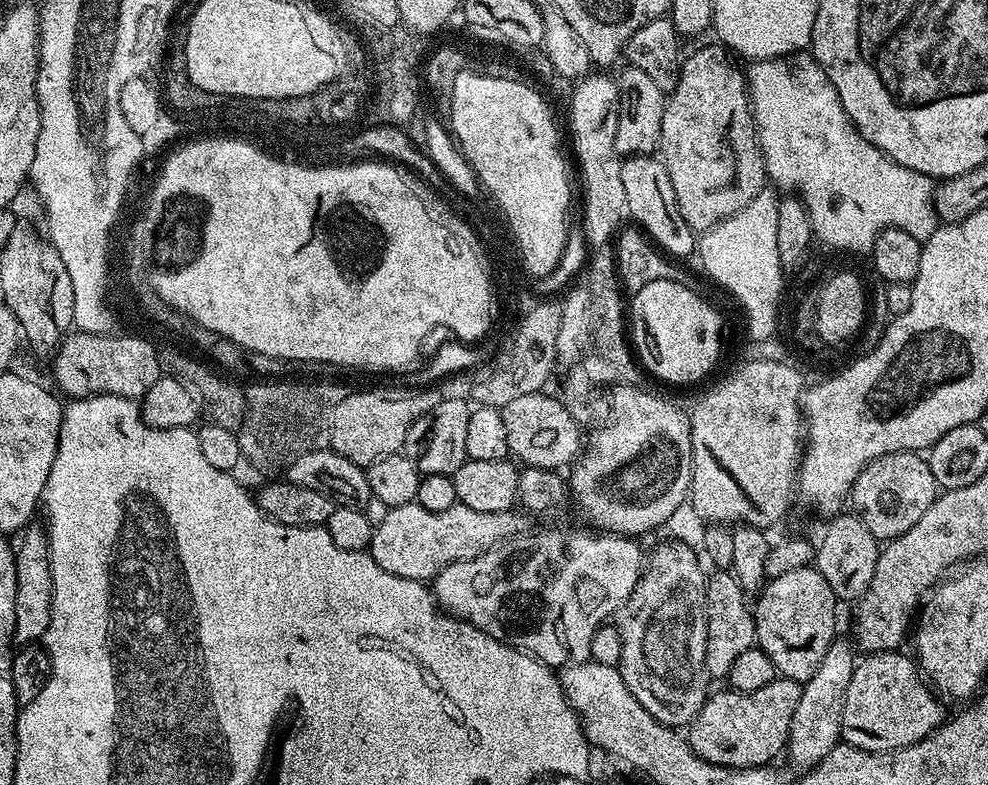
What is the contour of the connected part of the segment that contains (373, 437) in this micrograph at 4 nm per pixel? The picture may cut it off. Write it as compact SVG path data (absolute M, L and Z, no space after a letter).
M406 386L372 388L369 392L349 391L348 396L338 402L338 410L334 410L334 422L330 425L332 451L361 466L371 466L382 458L397 455L404 447L406 434L410 434L410 426L414 426L422 414L430 414L438 402L446 399L446 392L440 388Z

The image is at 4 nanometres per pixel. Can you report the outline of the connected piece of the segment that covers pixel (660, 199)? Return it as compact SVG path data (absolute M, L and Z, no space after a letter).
M653 155L630 156L621 161L622 186L626 193L627 215L649 236L654 244L674 258L695 253L697 237L678 210L674 186L662 160Z

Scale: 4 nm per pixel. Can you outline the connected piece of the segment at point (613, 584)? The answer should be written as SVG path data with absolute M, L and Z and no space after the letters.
M544 528L525 536L517 534L478 554L478 558L446 566L431 581L432 594L448 615L470 622L478 630L490 634L490 638L527 652L553 670L586 662L592 659L594 634L627 602L646 567L645 553L640 553L635 539L587 531Z

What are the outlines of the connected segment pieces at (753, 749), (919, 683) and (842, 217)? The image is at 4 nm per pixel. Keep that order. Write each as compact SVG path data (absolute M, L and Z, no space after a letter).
M777 678L770 686L753 692L713 691L686 732L689 746L706 762L727 768L762 768L785 751L790 718L798 707L802 687L799 680Z
M903 651L874 652L865 655L859 661L850 678L850 687L846 689L846 706L842 706L843 743L852 744L871 752L889 752L910 746L932 735L945 723L944 708L939 704L937 693L930 687L929 681L922 675L917 661L911 655L903 656Z
M807 51L795 53L791 56L781 56L779 60L757 60L749 63L746 68L746 83L750 93L750 103L752 105L752 118L756 122L756 134L760 141L760 153L764 156L764 170L767 179L771 181L777 189L783 190L788 194L795 194L803 201L805 210L808 212L809 221L812 224L812 231L815 239L821 240L832 250L864 248L864 244L872 244L880 237L881 232L888 228L906 230L914 238L921 242L927 240L929 234L938 227L936 219L936 207L933 198L936 196L933 177L922 174L918 170L910 170L898 162L894 162L882 150L878 150L857 128L852 125L851 118L846 114L842 102L838 98L838 90L830 82L828 75L822 70L822 66Z

